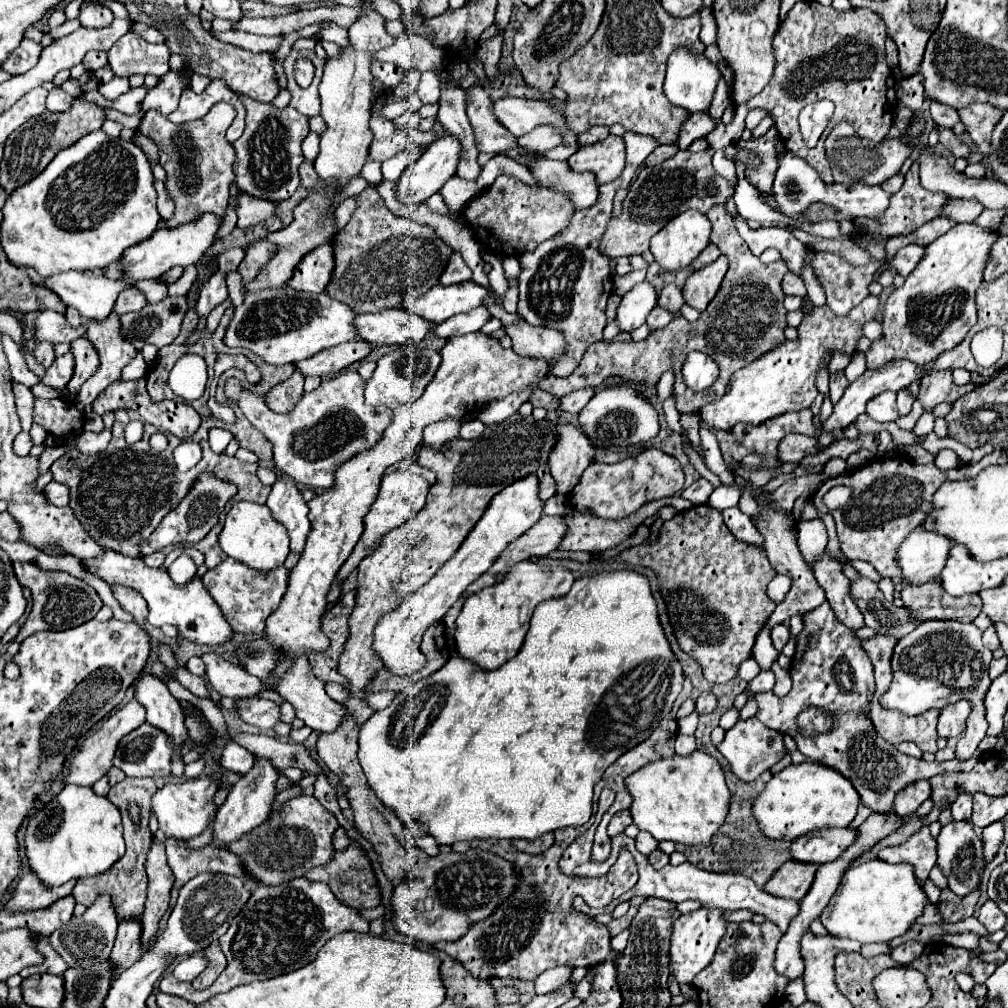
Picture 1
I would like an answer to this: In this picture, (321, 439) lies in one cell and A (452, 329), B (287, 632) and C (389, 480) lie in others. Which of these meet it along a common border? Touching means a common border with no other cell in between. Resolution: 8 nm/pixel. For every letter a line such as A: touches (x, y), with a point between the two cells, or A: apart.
A: apart
B: touches (356, 453)
C: apart

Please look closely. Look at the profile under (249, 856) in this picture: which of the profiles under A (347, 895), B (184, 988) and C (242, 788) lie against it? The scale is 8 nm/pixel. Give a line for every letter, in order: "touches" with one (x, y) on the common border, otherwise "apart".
A: touches (319, 865)
B: touches (283, 882)
C: touches (249, 831)

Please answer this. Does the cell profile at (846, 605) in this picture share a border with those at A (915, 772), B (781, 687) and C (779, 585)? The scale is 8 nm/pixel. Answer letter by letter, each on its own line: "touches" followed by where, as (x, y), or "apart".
A: touches (837, 618)
B: apart
C: apart

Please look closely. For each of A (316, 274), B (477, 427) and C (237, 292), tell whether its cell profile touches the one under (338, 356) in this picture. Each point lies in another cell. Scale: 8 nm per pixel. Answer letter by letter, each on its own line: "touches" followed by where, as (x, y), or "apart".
A: apart
B: apart
C: apart

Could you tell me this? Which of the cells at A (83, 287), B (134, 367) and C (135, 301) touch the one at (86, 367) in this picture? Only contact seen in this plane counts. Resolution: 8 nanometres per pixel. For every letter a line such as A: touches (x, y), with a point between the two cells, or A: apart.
A: apart
B: apart
C: apart

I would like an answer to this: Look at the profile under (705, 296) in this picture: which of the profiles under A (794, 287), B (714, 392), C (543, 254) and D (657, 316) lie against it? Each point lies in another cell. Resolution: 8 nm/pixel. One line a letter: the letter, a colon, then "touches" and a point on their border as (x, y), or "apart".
A: apart
B: touches (720, 283)
C: apart
D: apart

